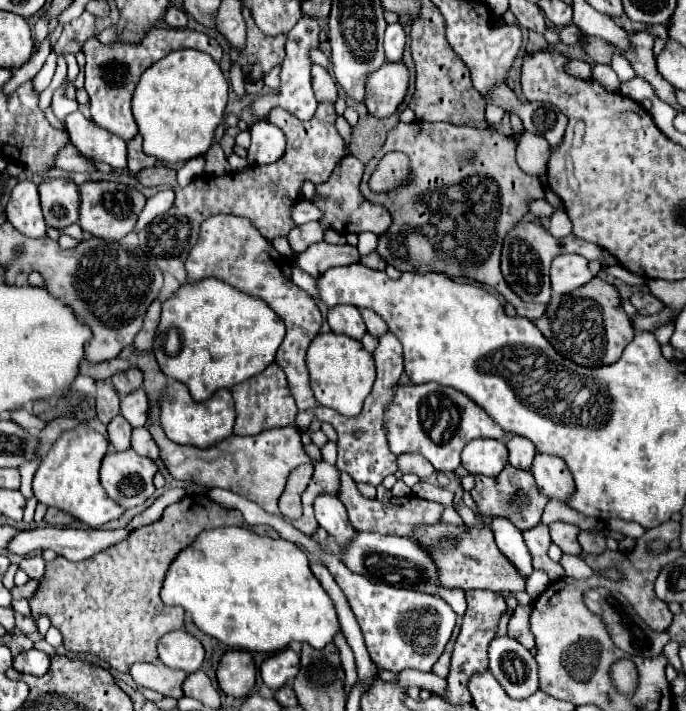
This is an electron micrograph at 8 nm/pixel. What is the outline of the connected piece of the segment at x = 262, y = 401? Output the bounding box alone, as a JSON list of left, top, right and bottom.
[232,362,298,436]

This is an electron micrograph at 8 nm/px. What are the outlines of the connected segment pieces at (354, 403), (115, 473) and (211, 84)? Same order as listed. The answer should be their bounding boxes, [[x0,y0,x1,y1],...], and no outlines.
[[306,332,376,416],[100,448,158,508],[132,50,228,164]]

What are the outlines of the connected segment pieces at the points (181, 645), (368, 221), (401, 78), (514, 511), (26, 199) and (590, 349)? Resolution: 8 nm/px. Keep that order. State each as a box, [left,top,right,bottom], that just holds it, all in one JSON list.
[[158,630,205,674],[314,156,392,236],[368,62,410,118],[470,466,548,532],[6,180,46,238],[534,276,634,368]]

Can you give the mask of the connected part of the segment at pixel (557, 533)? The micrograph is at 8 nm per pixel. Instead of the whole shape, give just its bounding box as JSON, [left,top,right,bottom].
[550,522,582,556]

